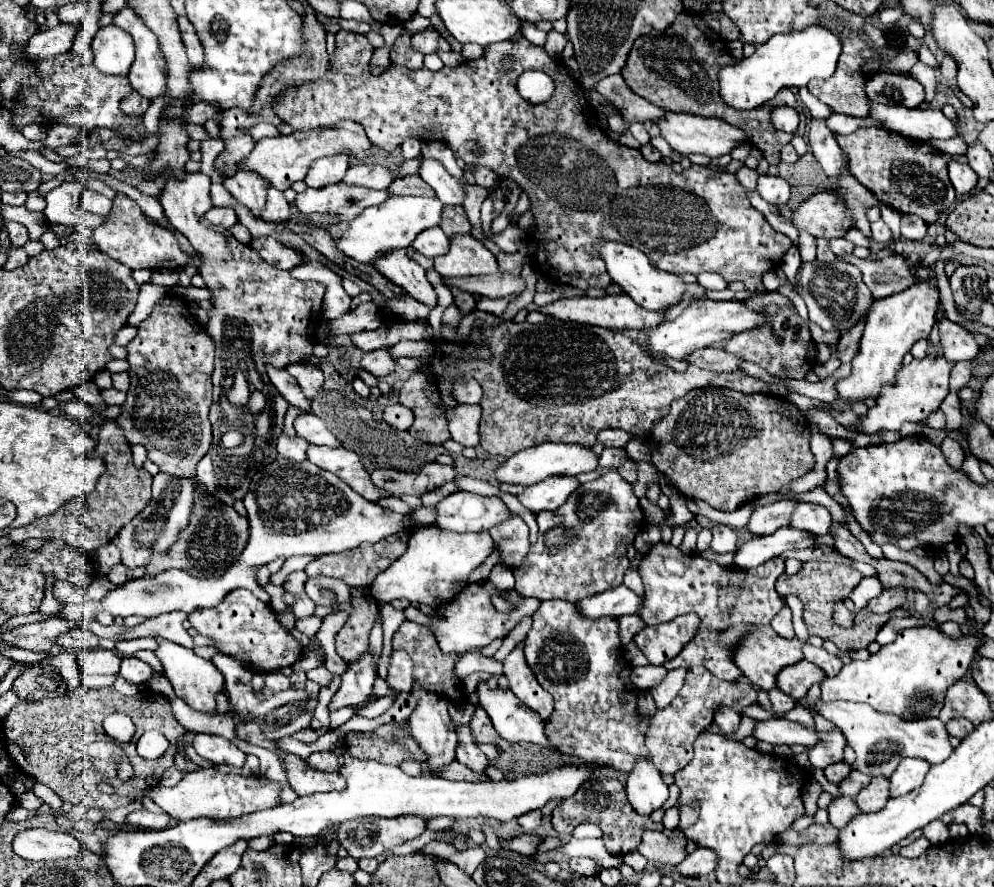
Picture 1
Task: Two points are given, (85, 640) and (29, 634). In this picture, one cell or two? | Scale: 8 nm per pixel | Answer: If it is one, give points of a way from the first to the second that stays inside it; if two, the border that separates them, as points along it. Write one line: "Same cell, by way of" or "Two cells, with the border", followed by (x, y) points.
Two cells, with the border (56, 644), (56, 639), (58, 638), (58, 635), (64, 634), (66, 631), (69, 631), (70, 629), (77, 628), (80, 626)

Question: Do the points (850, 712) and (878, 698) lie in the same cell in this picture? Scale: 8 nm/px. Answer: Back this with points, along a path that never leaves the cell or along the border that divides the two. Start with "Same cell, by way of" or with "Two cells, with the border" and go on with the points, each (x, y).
Two cells, with the border (820, 700), (822, 700), (822, 703), (837, 702), (837, 700), (865, 703), (880, 713), (894, 714), (906, 721), (939, 718)

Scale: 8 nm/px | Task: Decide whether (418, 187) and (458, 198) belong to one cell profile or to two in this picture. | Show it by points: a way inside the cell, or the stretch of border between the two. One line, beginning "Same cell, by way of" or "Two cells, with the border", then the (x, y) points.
Two cells, with the border (418, 173), (420, 174), (420, 177), (426, 183), (428, 183), (428, 185), (430, 185), (432, 189), (434, 189), (435, 196)

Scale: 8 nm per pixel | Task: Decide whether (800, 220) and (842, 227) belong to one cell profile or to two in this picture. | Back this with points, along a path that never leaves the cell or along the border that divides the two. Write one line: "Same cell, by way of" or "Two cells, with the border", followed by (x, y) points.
Same cell, by way of (821, 220)

